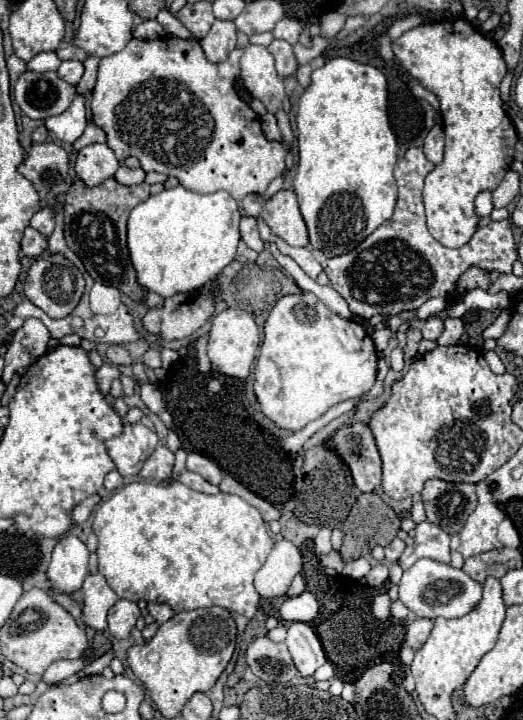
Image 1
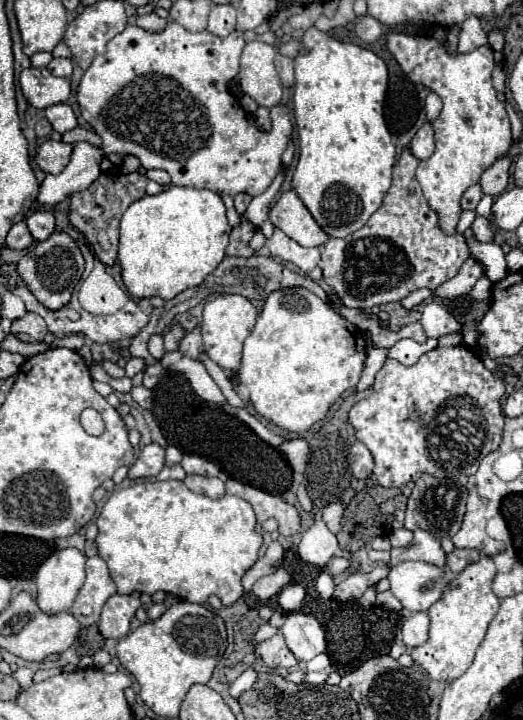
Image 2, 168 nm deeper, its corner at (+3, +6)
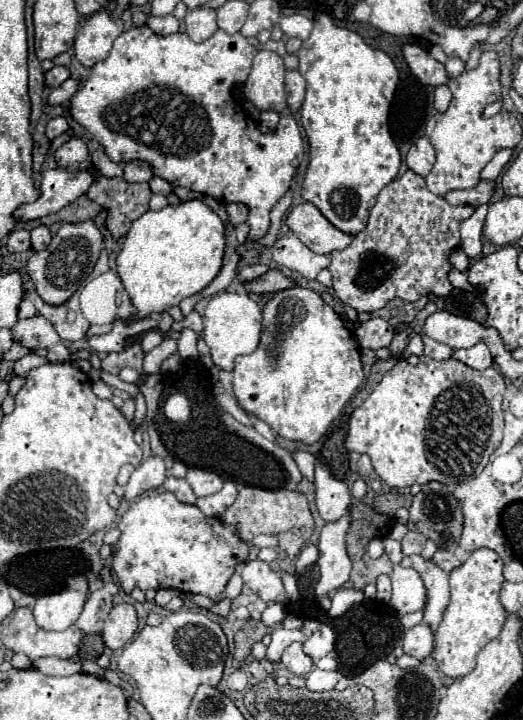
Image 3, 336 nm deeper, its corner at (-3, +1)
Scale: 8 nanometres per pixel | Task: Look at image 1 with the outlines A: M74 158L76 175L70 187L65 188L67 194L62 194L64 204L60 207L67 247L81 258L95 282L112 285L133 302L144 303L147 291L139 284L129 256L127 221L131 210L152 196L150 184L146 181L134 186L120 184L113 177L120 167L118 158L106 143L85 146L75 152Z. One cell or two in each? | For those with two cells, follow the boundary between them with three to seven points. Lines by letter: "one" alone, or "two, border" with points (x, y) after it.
A: two, border (75, 175), (90, 186), (96, 185), (108, 177), (112, 177)

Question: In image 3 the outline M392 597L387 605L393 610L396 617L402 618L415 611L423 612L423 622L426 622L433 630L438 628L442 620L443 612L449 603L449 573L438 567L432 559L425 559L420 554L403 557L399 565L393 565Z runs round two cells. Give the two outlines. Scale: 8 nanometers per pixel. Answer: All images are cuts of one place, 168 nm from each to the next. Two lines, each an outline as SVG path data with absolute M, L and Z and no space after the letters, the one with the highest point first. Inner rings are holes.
M420 554L403 557L400 565L405 568L416 569L428 590L428 599L424 609L423 622L433 630L438 628L443 612L449 603L449 573L438 567L432 559L425 559Z
M400 564L393 566L392 575L389 576L392 581L392 597L387 605L398 618L415 611L424 612L428 590L420 573Z

